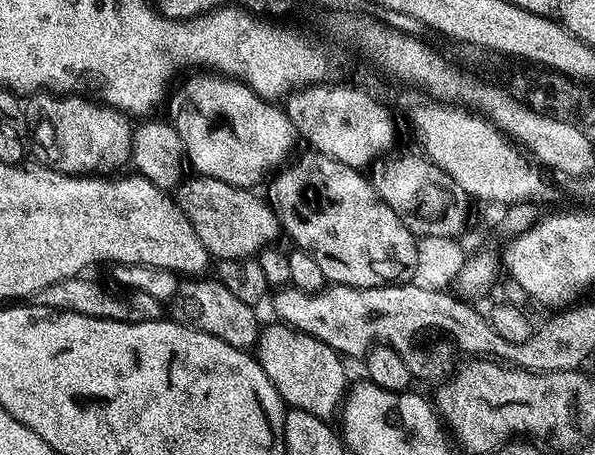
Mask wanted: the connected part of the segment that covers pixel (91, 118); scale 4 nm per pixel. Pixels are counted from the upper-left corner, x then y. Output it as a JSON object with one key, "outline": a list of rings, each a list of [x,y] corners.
{"outline":[[[42,90],[28,97],[25,119],[29,121],[32,143],[41,147],[44,163],[56,172],[68,176],[113,174],[130,163],[134,125],[129,124],[126,113],[112,104],[85,94],[54,94]]]}

